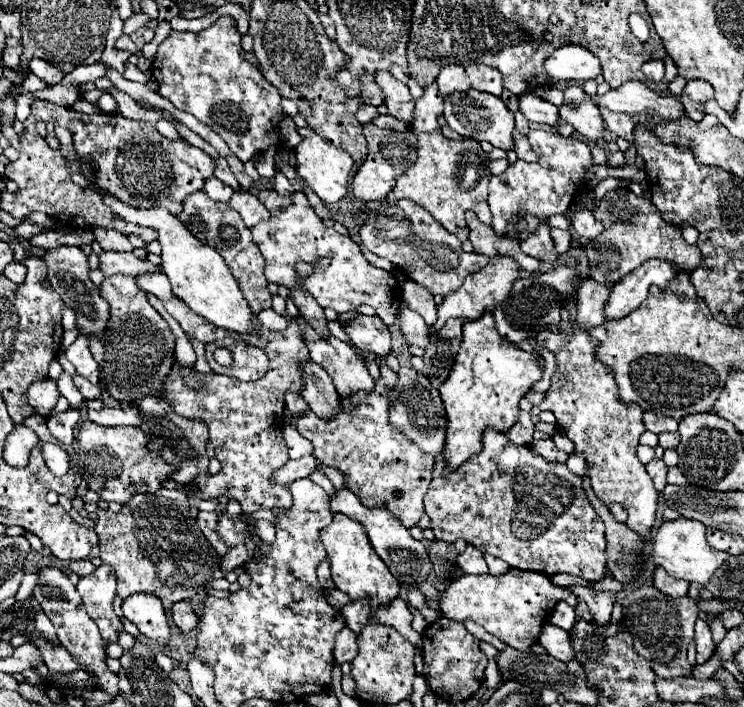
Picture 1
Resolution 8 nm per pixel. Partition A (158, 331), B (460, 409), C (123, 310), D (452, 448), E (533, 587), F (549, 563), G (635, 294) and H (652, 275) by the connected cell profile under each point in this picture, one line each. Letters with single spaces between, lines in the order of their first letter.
A C
B D
E
F
G H

